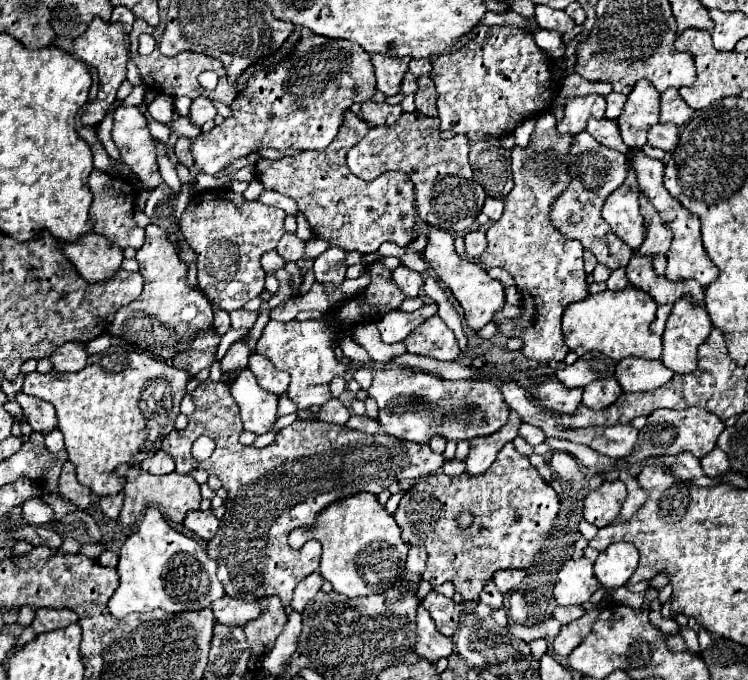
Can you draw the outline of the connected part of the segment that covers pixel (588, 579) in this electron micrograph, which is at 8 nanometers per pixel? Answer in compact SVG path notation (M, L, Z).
M588 558L568 560L558 572L558 580L554 586L554 598L562 606L584 604L586 600L590 600L590 596L598 588L600 584L592 572L592 562Z

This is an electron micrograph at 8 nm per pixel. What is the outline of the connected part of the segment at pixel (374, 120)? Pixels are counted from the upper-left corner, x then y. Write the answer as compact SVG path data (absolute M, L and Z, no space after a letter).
M364 102L362 104L362 118L370 126L392 126L402 114L400 106L390 106L386 102L376 104L376 102Z

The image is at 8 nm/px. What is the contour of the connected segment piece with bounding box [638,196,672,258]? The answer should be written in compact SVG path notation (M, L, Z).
M640 196L640 210L644 216L646 238L644 238L642 246L638 248L638 252L642 256L652 256L652 258L658 254L666 256L666 252L670 250L672 232L668 232L668 228L664 228L664 224L660 224L660 216L646 196Z

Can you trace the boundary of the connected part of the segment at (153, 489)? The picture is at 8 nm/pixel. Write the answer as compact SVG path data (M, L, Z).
M132 466L124 486L124 508L120 512L120 522L132 526L138 520L138 512L144 512L148 506L162 506L168 520L182 522L190 510L198 510L200 500L200 486L192 476L182 476L176 472L166 476L154 476L148 472L138 472L138 466Z

